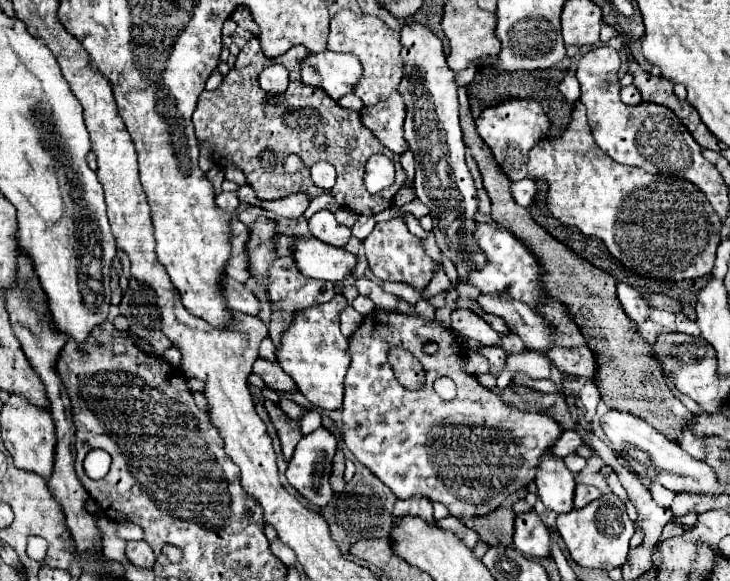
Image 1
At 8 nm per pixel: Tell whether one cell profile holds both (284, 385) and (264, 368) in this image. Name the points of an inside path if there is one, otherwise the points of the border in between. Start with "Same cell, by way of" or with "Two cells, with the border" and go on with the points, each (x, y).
Same cell, by way of (283, 383)

